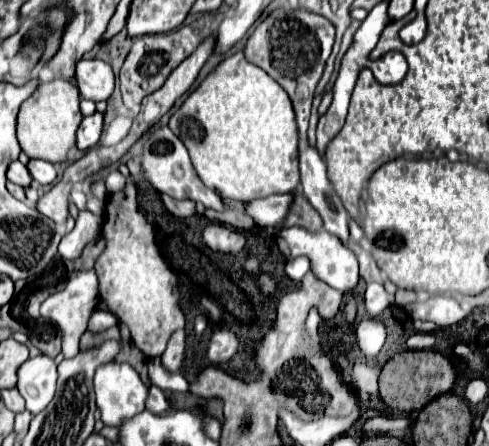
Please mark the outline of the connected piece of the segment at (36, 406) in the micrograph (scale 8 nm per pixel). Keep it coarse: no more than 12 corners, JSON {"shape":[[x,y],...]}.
{"shape":[[49,356],[29,358],[17,388],[31,414],[53,400],[57,364]]}

